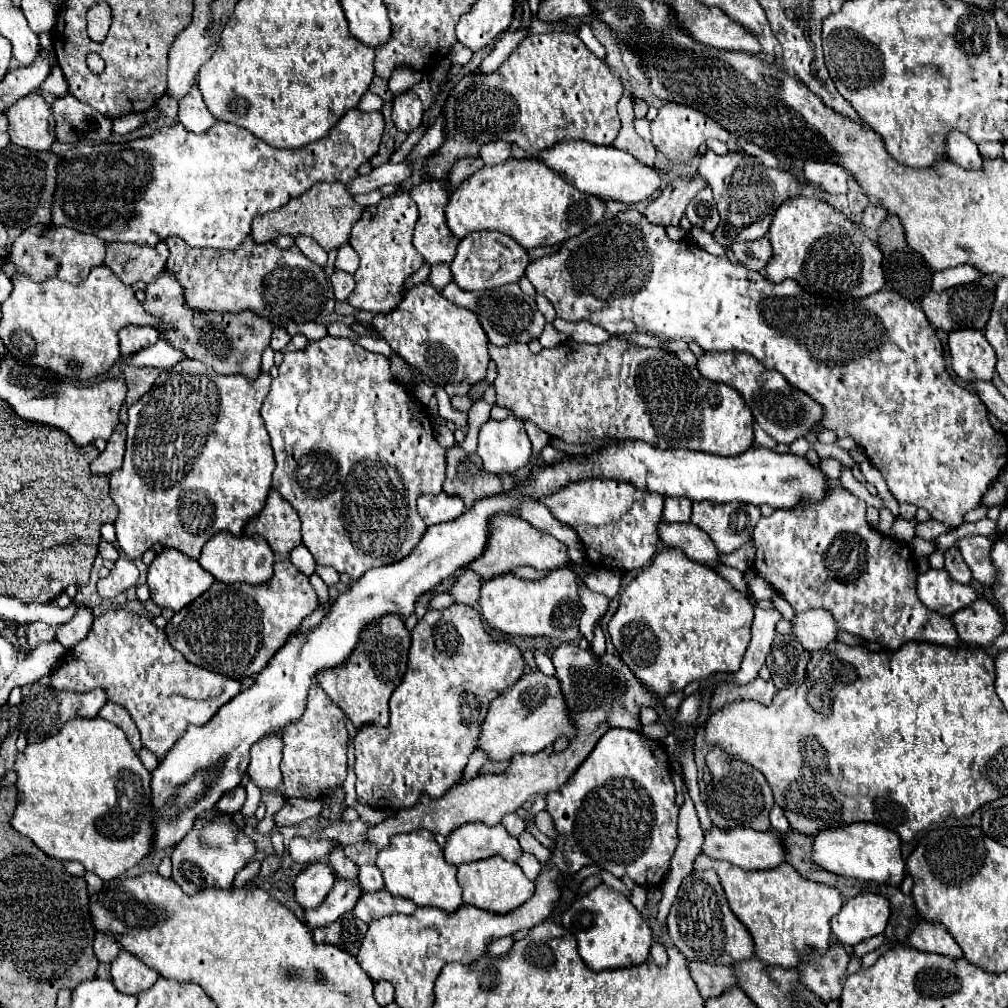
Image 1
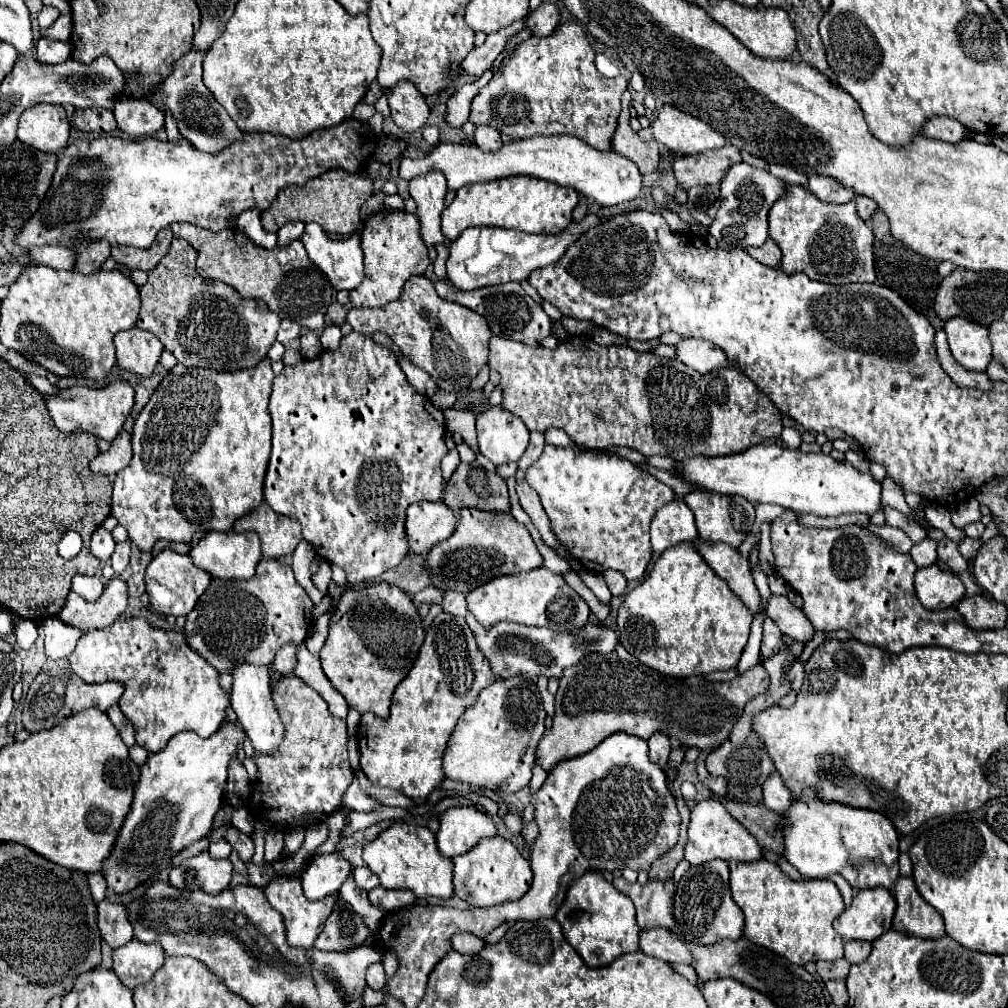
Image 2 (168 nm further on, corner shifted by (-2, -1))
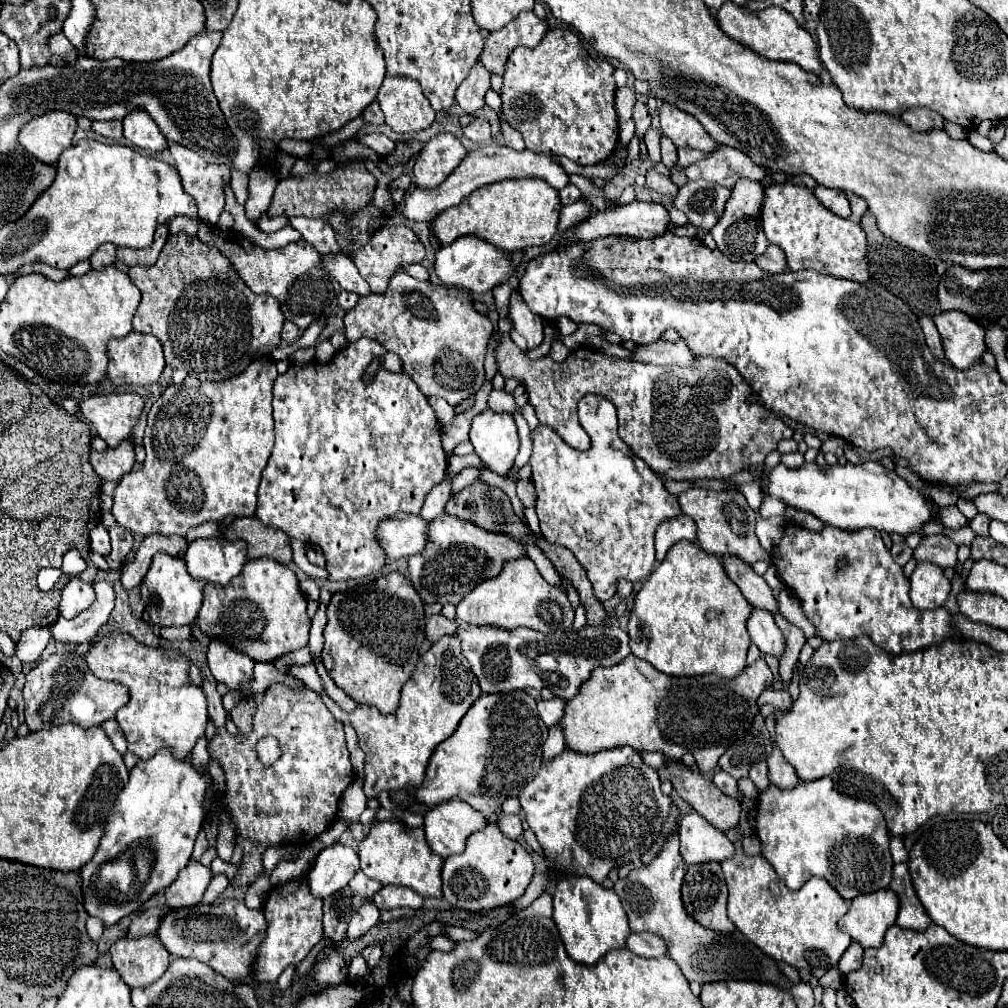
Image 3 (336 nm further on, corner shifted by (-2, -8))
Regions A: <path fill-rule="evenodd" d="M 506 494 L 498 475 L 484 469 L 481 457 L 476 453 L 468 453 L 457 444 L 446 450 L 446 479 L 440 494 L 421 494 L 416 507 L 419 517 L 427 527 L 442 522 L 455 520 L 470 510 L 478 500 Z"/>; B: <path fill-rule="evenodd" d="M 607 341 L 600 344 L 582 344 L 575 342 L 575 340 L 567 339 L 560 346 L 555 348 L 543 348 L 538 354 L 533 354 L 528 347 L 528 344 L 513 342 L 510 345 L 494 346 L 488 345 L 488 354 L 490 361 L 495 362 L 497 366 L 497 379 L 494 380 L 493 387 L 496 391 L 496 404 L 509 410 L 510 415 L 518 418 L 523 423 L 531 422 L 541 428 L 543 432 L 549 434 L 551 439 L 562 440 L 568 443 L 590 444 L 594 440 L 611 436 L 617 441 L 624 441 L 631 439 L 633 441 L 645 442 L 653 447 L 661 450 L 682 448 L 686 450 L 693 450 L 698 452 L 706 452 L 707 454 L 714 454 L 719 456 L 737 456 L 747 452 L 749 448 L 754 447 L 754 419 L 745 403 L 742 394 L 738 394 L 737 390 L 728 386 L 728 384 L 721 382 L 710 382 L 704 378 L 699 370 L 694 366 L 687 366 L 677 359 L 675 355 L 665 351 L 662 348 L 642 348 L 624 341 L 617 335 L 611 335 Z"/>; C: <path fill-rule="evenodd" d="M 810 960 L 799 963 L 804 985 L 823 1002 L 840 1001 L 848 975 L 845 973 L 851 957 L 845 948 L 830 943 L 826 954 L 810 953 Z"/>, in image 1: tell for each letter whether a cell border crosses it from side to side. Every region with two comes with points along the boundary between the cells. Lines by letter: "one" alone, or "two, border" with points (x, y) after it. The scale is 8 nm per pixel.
A: two, border (441, 491), (457, 496), (466, 509)
B: one
C: one

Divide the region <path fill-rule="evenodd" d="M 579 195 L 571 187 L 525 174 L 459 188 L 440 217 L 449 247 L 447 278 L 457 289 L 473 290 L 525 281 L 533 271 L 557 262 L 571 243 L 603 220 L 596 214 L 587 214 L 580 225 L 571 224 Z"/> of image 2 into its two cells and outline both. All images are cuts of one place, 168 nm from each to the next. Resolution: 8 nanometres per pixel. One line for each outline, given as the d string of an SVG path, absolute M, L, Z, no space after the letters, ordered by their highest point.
M525 174L470 183L459 188L452 203L443 209L440 217L442 233L448 243L458 239L468 227L498 227L545 236L561 234L572 223L571 216L579 205L579 195L571 187Z
M587 214L580 225L570 224L563 233L552 236L498 227L468 227L458 239L448 243L447 278L453 286L462 290L525 281L533 271L557 262L571 243L602 220L596 214Z

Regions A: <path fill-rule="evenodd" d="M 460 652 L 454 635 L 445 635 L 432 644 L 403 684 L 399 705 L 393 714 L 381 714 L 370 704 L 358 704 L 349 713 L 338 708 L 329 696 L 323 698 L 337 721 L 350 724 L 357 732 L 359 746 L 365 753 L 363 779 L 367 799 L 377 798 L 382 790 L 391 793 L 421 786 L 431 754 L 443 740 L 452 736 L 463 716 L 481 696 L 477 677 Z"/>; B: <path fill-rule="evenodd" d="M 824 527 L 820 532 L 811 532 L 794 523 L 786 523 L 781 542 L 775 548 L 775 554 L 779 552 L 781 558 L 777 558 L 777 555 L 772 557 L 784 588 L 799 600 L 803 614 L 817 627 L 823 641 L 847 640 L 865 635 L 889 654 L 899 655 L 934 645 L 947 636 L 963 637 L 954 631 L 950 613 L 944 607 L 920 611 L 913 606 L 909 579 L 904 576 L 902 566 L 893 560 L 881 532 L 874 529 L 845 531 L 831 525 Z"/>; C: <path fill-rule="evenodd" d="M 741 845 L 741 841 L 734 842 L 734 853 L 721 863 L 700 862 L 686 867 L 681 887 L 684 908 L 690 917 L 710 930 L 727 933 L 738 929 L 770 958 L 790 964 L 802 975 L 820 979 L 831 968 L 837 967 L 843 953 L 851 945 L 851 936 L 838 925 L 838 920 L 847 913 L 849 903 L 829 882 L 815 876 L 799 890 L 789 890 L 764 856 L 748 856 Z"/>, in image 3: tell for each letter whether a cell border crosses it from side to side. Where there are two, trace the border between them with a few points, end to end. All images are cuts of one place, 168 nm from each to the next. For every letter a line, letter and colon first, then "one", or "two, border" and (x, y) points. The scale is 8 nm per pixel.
A: one
B: one
C: two, border (720, 863), (727, 888), (726, 914), (736, 928)

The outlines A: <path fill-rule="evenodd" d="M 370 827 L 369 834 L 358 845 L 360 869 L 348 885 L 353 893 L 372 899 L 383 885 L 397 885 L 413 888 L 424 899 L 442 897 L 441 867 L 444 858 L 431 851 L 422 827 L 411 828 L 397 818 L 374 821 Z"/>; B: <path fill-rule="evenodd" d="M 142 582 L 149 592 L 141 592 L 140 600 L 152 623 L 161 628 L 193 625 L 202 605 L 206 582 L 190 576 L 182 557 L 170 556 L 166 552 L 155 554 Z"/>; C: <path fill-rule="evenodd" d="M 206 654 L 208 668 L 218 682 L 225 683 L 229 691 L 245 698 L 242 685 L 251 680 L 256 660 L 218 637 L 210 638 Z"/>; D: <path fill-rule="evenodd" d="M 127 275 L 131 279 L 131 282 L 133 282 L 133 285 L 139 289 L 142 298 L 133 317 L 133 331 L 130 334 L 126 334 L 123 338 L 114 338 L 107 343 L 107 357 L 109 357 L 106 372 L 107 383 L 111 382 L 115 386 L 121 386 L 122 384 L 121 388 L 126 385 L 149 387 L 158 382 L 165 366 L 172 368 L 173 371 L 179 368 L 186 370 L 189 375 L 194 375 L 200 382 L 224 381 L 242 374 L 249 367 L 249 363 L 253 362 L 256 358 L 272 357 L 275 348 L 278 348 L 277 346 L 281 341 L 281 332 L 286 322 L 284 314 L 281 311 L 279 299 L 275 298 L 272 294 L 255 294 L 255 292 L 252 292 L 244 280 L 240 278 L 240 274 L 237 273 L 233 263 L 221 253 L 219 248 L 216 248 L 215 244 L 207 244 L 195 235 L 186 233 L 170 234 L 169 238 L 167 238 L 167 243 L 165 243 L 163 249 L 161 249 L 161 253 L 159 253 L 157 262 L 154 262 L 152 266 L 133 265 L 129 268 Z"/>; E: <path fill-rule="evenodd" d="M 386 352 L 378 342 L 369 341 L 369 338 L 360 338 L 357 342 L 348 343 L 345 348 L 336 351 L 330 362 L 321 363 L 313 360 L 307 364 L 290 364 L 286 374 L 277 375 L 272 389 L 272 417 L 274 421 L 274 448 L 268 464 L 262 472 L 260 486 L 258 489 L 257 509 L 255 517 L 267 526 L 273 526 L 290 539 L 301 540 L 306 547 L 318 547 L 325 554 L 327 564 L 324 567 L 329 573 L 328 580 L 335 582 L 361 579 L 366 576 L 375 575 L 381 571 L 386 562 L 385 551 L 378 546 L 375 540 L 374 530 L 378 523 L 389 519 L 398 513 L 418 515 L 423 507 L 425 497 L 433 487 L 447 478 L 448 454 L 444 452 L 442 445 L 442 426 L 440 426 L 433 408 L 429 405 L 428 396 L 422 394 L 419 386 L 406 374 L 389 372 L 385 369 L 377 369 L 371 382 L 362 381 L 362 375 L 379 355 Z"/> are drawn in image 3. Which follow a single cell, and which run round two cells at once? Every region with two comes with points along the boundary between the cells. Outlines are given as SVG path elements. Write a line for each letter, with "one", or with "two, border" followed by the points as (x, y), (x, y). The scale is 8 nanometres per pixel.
A: two, border (360, 869), (372, 877), (383, 884)
B: one
C: one
D: two, border (133, 331), (152, 334), (161, 343), (166, 365)
E: one

